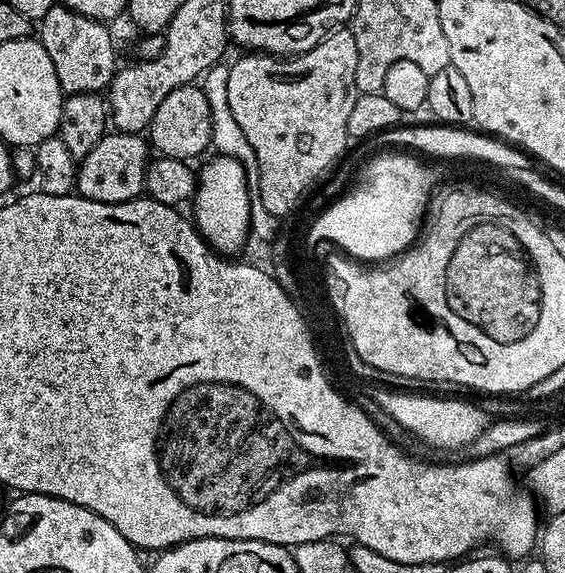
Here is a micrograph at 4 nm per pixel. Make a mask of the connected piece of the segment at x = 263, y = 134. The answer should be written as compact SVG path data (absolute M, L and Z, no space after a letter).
M339 28L326 35L316 48L312 48L303 54L293 56L275 56L261 52L246 52L241 55L225 71L228 76L228 108L232 108L232 116L236 116L236 124L240 124L244 136L248 136L248 144L252 144L252 152L256 152L256 189L260 192L260 200L268 212L272 212L279 220L285 219L285 214L297 204L302 198L302 193L341 156L348 145L348 115L352 112L352 104L356 104L358 99L358 89L356 88L356 40L353 29Z

